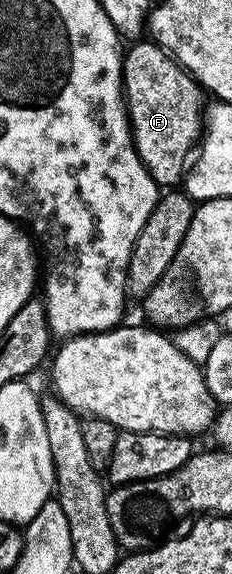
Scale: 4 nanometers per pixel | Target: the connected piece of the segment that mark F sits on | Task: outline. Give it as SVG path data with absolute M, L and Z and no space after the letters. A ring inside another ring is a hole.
M138 41L127 46L122 56L122 90L140 161L159 188L170 189L181 184L188 160L204 130L202 84L163 47L153 41Z

